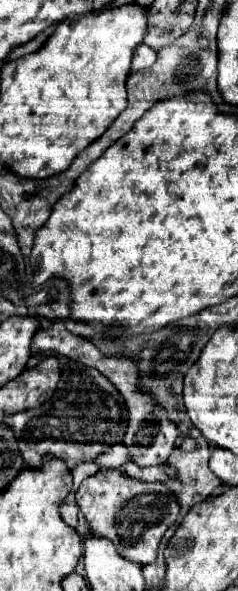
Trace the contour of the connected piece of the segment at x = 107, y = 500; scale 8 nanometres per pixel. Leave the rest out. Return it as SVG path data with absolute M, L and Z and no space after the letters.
M100 470L98 474L86 478L76 492L76 500L80 512L88 520L88 526L96 534L110 538L124 558L140 564L154 562L160 538L180 512L180 506L176 498L172 498L170 488L160 482L150 484L122 476L120 470Z

